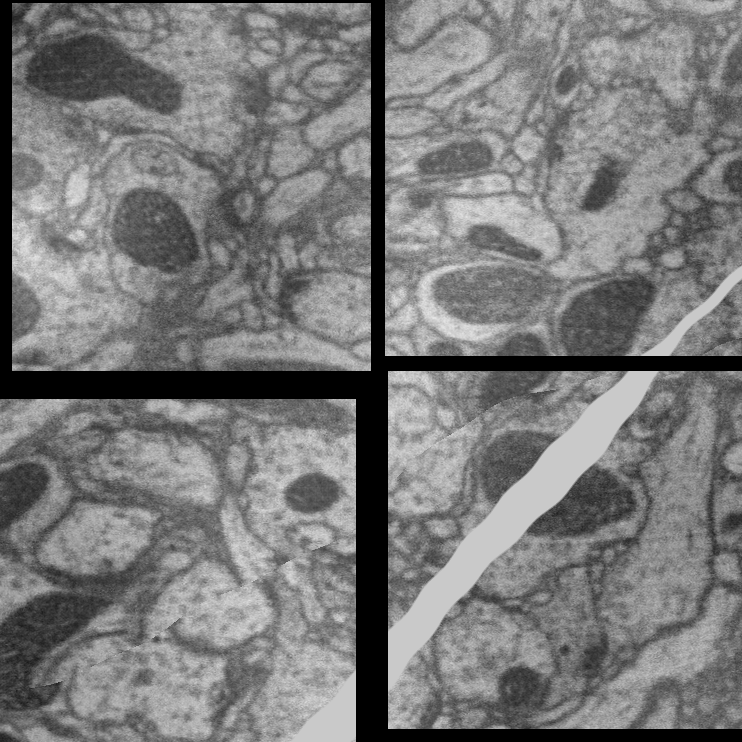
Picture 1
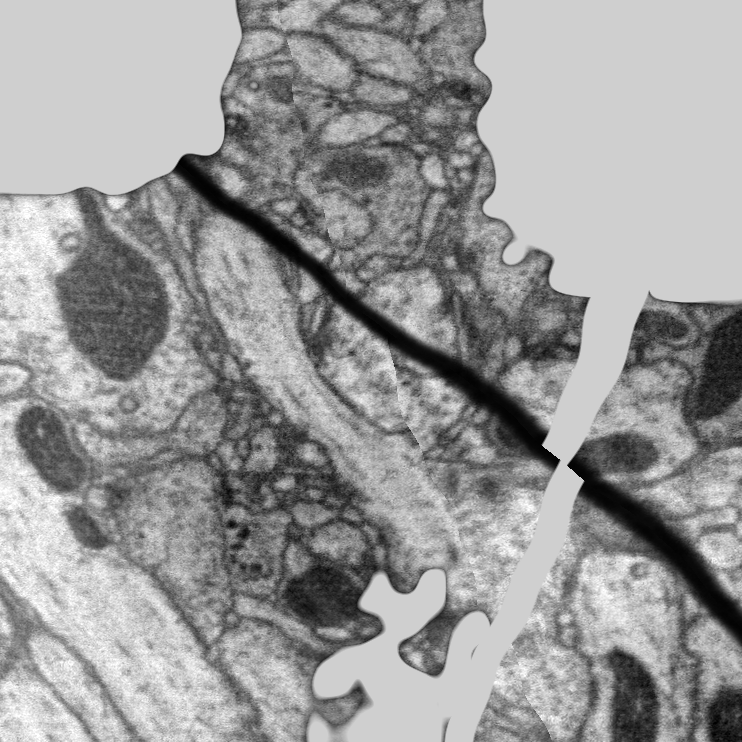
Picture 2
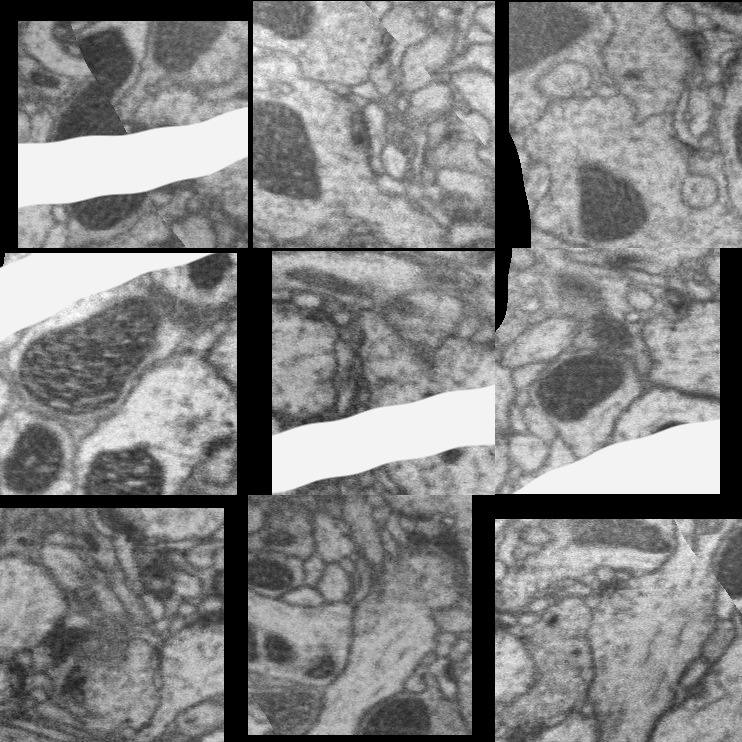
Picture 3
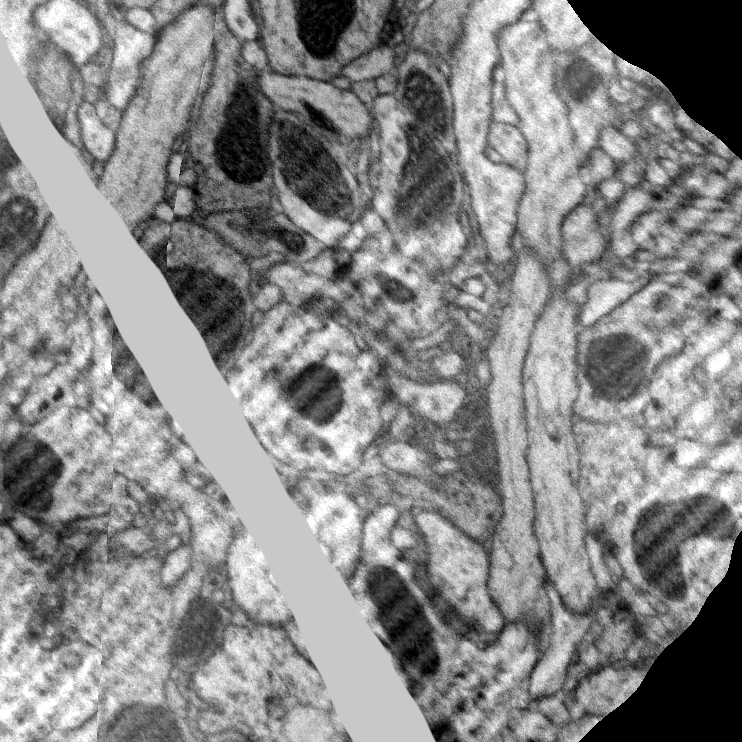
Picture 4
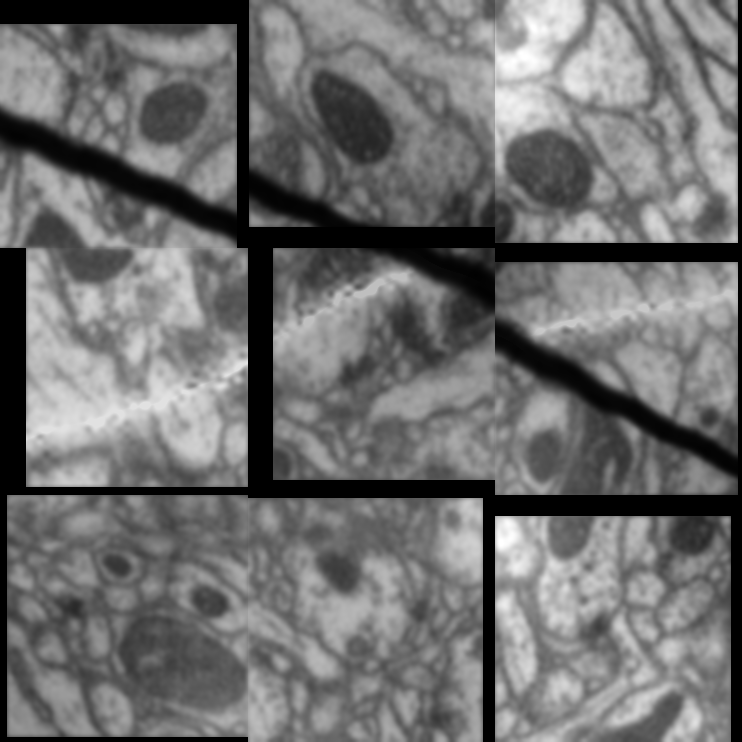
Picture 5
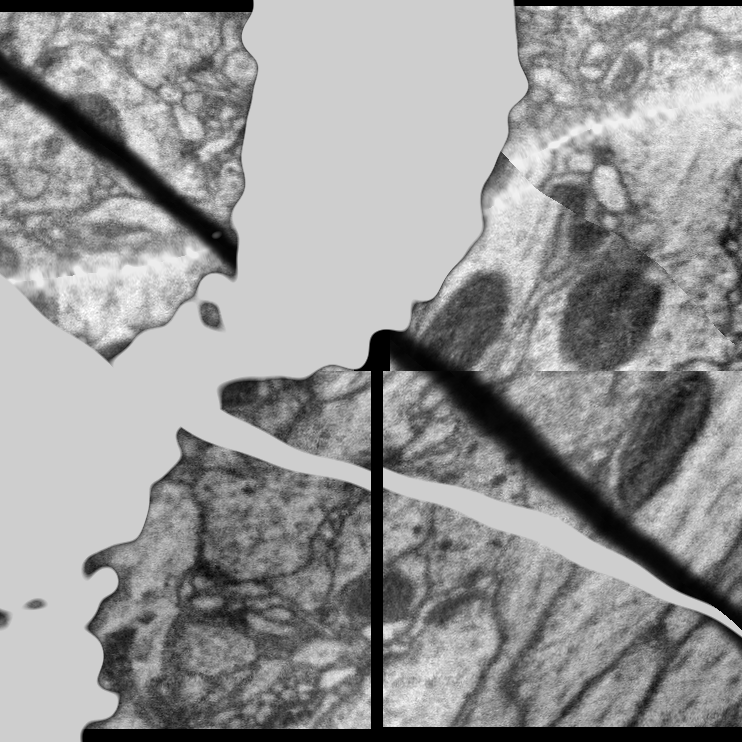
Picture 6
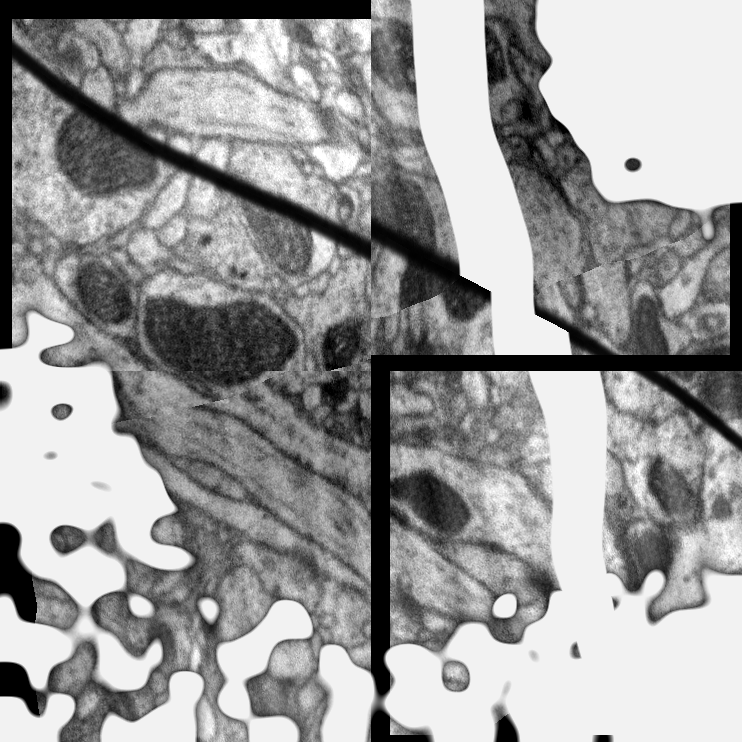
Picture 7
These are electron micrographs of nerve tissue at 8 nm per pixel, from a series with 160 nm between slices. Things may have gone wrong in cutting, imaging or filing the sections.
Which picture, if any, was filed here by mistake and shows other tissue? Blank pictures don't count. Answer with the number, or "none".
5

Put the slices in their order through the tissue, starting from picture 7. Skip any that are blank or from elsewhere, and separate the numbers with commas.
7, 4, 1, 3, 6, 2

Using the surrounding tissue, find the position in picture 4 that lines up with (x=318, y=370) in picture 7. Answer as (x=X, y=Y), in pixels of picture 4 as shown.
(x=397, y=283)

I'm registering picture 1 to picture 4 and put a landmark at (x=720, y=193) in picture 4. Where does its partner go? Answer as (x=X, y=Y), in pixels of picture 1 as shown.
(x=193, y=41)

